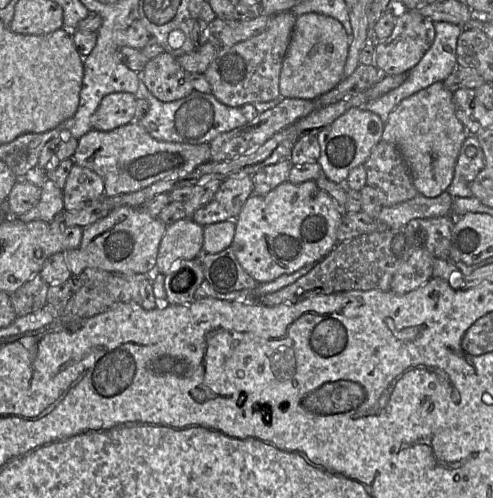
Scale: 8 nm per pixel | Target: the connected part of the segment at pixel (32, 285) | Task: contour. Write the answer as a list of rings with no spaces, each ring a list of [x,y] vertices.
[[[38,274],[11,293],[11,305],[17,317],[43,309],[47,304],[48,287],[49,285]]]

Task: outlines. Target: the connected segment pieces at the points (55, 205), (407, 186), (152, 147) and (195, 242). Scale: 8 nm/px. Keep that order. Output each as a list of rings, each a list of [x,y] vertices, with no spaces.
[[[45,178],[41,186],[41,197],[38,203],[28,212],[12,217],[25,223],[35,220],[50,222],[63,211],[62,190],[54,182]]]
[[[380,141],[363,166],[366,185],[376,191],[382,207],[397,205],[419,194],[407,164],[394,144]]]
[[[135,120],[111,131],[90,130],[78,140],[71,160],[100,175],[104,181],[104,196],[112,197],[191,173],[197,166],[210,161],[210,146],[209,143],[192,145],[159,141]]]
[[[183,218],[167,226],[156,258],[155,273],[166,275],[180,260],[193,260],[203,247],[203,226]]]

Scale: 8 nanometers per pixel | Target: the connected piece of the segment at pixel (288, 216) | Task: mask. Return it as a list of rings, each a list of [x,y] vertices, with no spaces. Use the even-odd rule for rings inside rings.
[[[308,180],[308,181],[299,183],[299,184],[293,184],[289,181],[285,181],[284,183],[279,184],[273,190],[268,192],[266,195],[263,195],[263,196],[251,195],[247,199],[240,213],[235,218],[235,234],[233,237],[231,248],[238,262],[242,266],[242,268],[252,278],[254,278],[259,283],[271,282],[283,274],[290,274],[309,264],[316,264],[323,257],[325,257],[333,249],[333,247],[338,243],[337,242],[337,230],[341,223],[342,217],[343,215],[339,212],[337,204],[332,199],[332,197],[327,192],[320,189],[317,186],[315,181]]]

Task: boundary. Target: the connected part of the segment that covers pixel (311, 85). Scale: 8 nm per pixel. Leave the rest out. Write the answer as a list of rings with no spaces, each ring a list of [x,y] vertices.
[[[315,12],[297,17],[279,78],[279,93],[285,98],[315,100],[342,79],[349,42],[342,24],[335,18]]]

